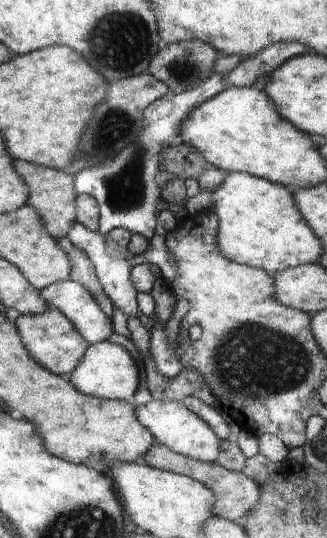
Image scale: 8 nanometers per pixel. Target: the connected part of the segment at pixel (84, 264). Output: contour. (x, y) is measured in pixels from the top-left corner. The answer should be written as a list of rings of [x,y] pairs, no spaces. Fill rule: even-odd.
[[[67,238],[56,240],[65,252],[68,252],[68,257],[72,262],[71,280],[81,283],[93,296],[95,300],[102,306],[104,313],[110,317],[111,310],[114,304],[110,301],[107,293],[104,292],[102,284],[96,275],[93,262],[89,256],[85,255],[80,248],[71,249],[72,242]]]

